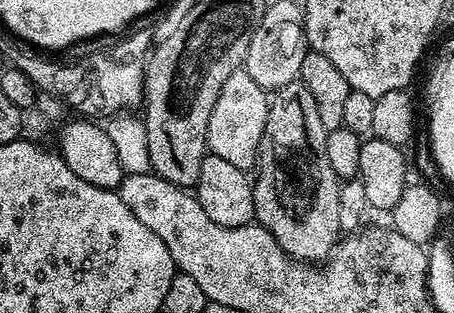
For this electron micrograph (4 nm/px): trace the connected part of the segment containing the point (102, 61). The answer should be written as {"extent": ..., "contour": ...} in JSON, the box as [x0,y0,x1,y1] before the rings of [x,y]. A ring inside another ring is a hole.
{"extent":[16,29,151,115],"contour":[[[142,29],[139,33],[132,34],[127,41],[122,41],[119,45],[104,50],[103,53],[90,53],[87,57],[80,58],[79,61],[68,62],[67,65],[61,65],[58,61],[45,61],[44,58],[30,53],[23,61],[17,62],[16,68],[24,71],[24,75],[28,75],[28,79],[32,79],[35,89],[50,92],[60,98],[70,106],[75,114],[94,115],[90,113],[100,112],[103,105],[107,109],[105,112],[113,115],[123,111],[137,110],[143,104],[146,87],[146,63],[151,49],[150,33],[148,30]]]}

